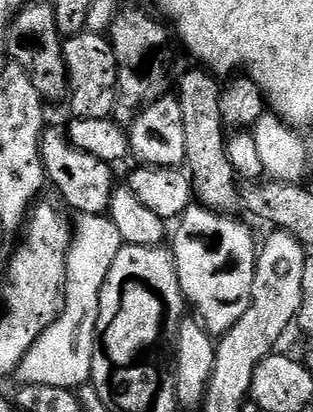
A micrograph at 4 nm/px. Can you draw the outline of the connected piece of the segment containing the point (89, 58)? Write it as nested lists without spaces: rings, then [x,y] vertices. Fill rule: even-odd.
[[[85,29],[80,32],[79,35],[70,35],[64,39],[64,62],[68,64],[68,89],[70,92],[70,100],[72,99],[72,115],[77,119],[86,118],[109,118],[115,112],[116,109],[116,97],[120,90],[120,66],[116,60],[116,54],[112,48],[111,42],[107,38],[104,39],[100,35],[95,35],[92,29]]]

